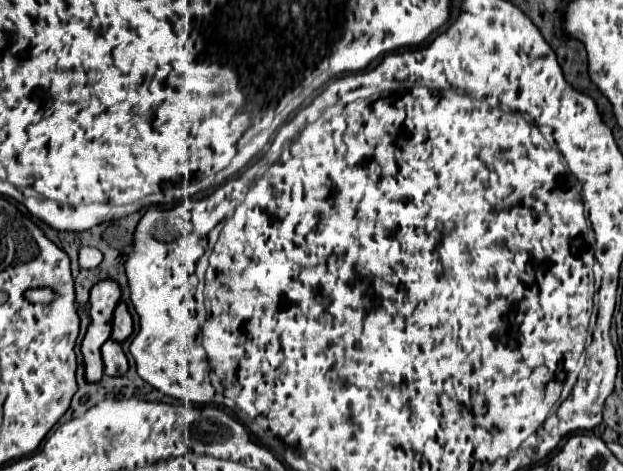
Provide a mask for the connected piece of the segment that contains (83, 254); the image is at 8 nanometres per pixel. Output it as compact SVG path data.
M82 246L78 250L78 264L82 268L96 268L102 262L102 252L92 246Z

